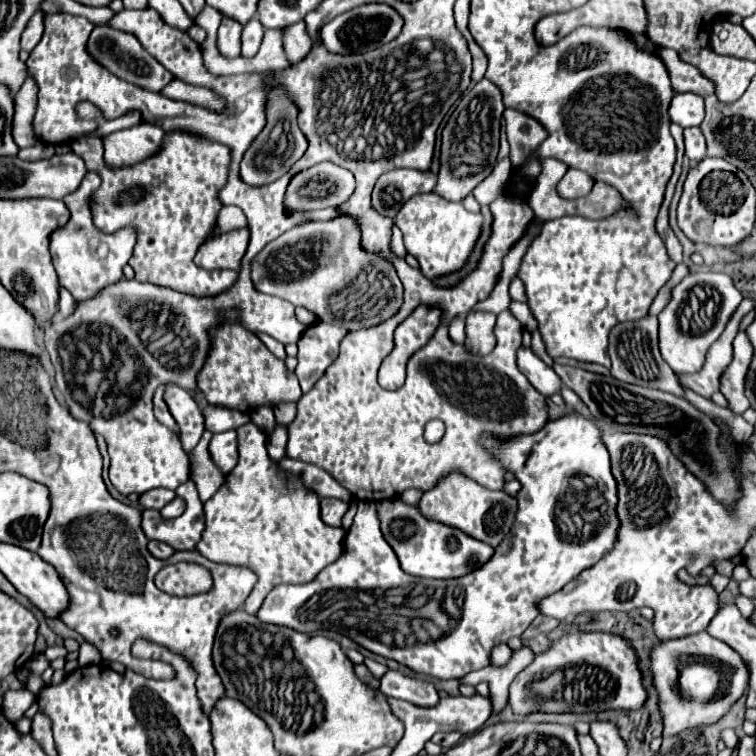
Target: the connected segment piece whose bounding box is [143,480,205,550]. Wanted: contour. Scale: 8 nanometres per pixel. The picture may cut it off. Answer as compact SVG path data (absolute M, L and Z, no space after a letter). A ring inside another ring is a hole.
M187 480L177 488L177 496L187 502L183 516L175 520L161 518L157 510L143 510L143 528L149 540L161 540L175 550L195 550L205 530L203 502L199 500L193 480Z

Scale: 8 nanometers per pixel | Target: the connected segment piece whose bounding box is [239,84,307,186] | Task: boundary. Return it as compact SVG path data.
M271 84L267 98L269 98L267 106L265 106L267 124L265 124L263 132L255 138L255 142L245 150L243 160L239 164L241 180L245 184L251 184L251 186L265 186L269 182L275 182L279 176L283 176L285 172L289 172L289 168L303 156L303 152L307 148L307 140L305 140L303 132L297 126L299 108L287 96L285 86Z

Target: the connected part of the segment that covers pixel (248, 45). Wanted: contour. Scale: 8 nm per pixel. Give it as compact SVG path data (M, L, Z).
M251 18L245 26L243 26L243 32L241 32L241 42L243 42L243 56L247 56L247 58L251 58L251 56L255 56L257 54L257 50L259 50L259 44L261 44L261 40L263 40L263 32L265 32L265 28L263 28L263 24L257 20L257 18Z

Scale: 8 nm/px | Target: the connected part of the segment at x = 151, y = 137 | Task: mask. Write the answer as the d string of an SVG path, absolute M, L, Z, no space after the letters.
M139 124L103 138L105 164L109 168L129 168L155 156L163 146L165 132L155 124Z

